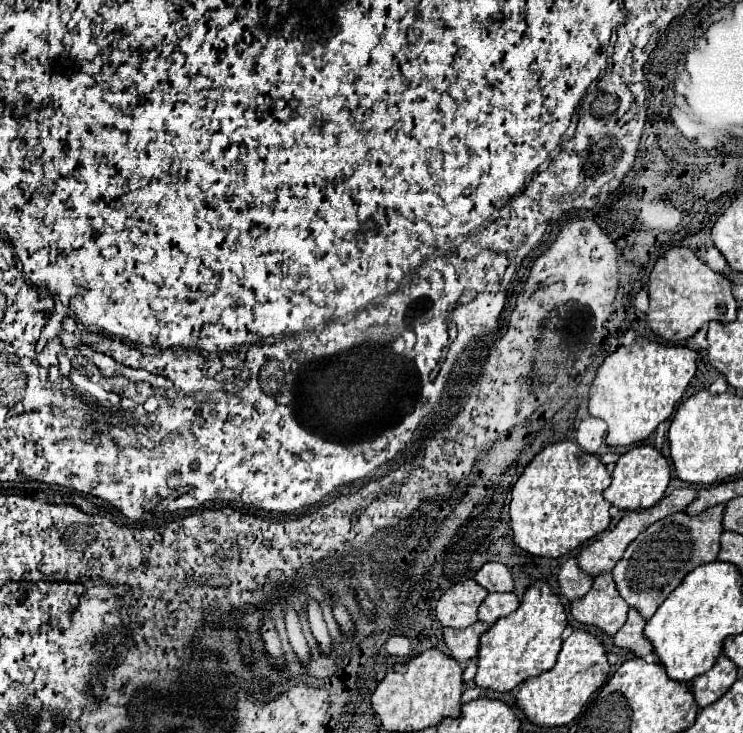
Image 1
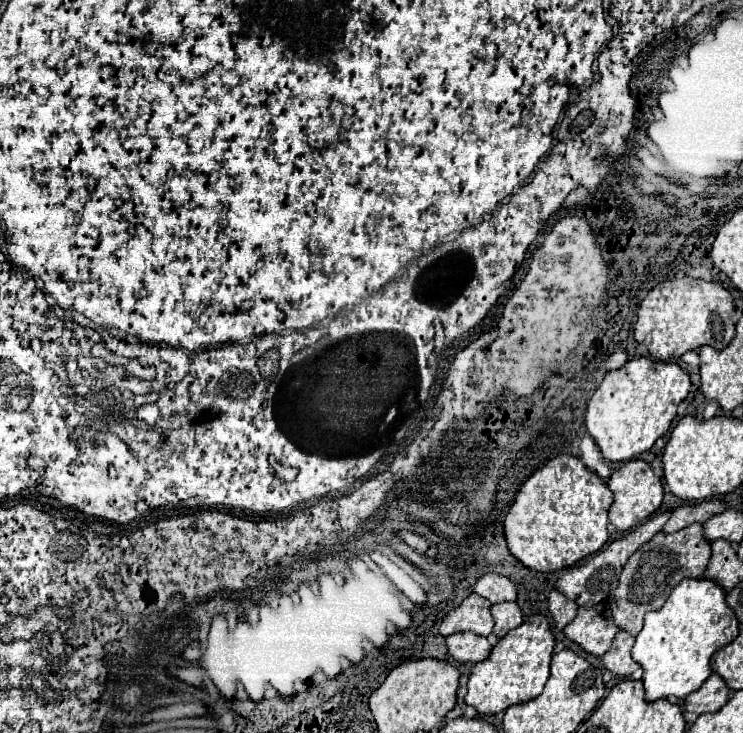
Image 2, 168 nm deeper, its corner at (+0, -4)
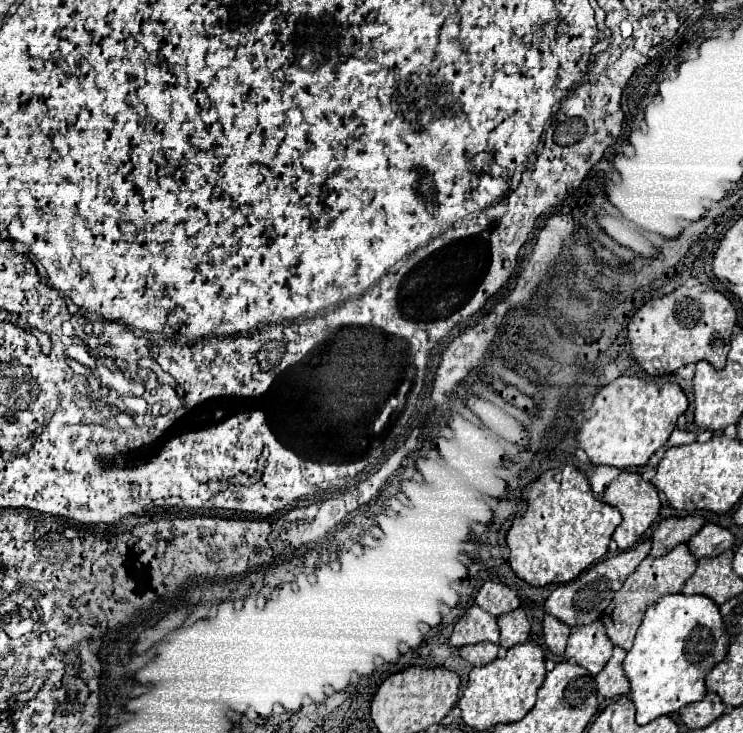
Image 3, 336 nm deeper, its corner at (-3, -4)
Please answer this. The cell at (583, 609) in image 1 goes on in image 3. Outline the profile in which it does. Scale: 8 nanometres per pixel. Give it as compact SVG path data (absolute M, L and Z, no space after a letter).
M597 620L587 626L571 628L565 658L583 666L591 676L597 676L607 664L611 650L613 644L605 636L605 628L601 620Z

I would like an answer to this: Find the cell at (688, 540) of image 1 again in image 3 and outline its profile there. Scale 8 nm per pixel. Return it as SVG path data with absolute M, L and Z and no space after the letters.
M685 544L675 546L669 554L661 556L661 558L645 558L637 566L637 570L625 580L623 588L613 596L609 608L601 616L601 622L605 626L605 634L613 642L613 646L629 650L633 646L633 638L635 638L635 632L643 620L645 610L651 604L655 604L661 596L681 592L683 582L695 572L695 568L697 568L697 560L693 558L693 554L689 552L689 548Z

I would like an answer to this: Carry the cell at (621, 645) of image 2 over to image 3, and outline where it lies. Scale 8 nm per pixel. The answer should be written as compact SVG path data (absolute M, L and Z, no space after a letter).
M613 648L611 660L603 668L603 672L599 672L595 676L597 692L607 700L629 694L629 680L625 680L625 674L623 674L623 658L625 658L625 654L627 652L621 650L621 648Z

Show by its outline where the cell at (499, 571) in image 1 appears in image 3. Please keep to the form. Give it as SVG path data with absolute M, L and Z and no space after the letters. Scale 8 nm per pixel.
M485 582L475 598L477 606L481 606L485 612L493 614L495 618L513 612L515 608L521 606L515 590L499 584L499 582Z

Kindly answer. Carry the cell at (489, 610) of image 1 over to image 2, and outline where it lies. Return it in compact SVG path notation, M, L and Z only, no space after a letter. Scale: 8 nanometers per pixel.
M500 602L492 606L492 618L494 618L494 634L502 638L508 630L520 626L524 622L524 616L516 602Z

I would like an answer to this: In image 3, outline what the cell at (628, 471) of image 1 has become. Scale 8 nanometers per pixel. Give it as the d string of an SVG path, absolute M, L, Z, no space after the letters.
M621 472L609 484L609 488L603 494L603 502L617 508L621 512L621 516L623 516L621 524L613 532L613 540L617 542L619 550L633 548L645 536L645 532L655 522L655 518L659 516L659 510L661 510L661 502L659 502L659 494L657 494L655 486L651 482L645 482L639 474L631 474L631 472Z

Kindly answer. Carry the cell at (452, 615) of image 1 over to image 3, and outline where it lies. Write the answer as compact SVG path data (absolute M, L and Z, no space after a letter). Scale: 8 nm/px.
M477 604L467 610L467 614L455 624L453 634L449 638L451 646L467 646L473 642L499 642L497 618L481 610Z

